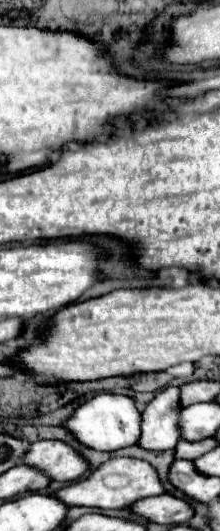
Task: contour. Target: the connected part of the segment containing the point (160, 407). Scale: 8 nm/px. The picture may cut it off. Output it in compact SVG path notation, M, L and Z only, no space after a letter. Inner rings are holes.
M167 387L145 407L139 445L149 451L173 449L181 441L179 387Z

